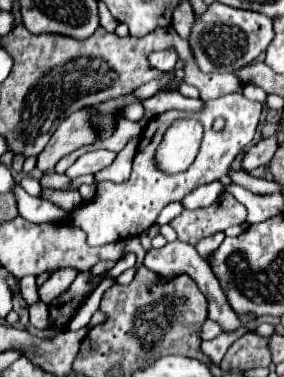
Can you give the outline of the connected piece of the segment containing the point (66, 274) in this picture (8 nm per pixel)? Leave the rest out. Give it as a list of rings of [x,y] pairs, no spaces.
[[[71,268],[55,271],[55,273],[41,285],[41,289],[39,289],[41,301],[49,305],[49,301],[53,301],[55,297],[59,297],[63,291],[66,291],[70,287],[77,274],[78,271]]]

